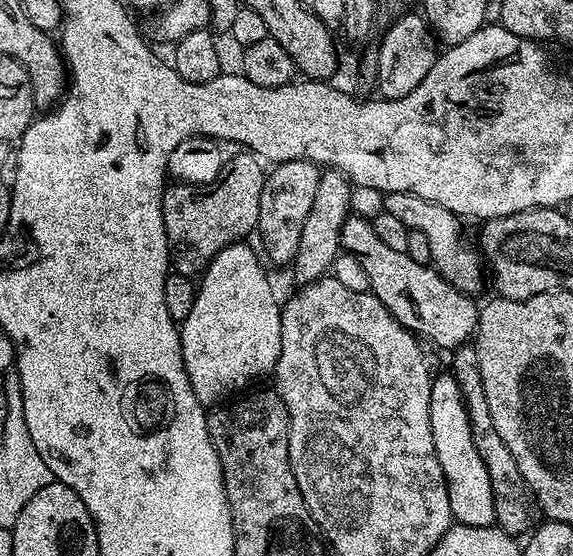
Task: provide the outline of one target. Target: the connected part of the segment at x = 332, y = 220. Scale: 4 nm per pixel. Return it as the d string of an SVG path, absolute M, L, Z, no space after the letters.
M323 169L319 174L317 195L313 199L313 208L305 218L305 228L301 230L301 243L297 243L297 255L293 262L295 277L299 283L319 280L338 257L341 257L341 227L351 213L352 184L347 176L336 169Z

